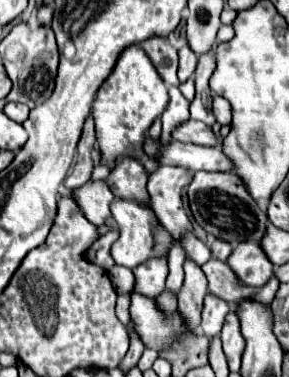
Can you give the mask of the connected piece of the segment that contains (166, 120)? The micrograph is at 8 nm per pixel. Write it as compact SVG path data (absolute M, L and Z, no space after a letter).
M171 87L169 95L171 95L169 107L161 115L161 121L163 121L161 139L163 141L171 141L173 139L171 137L173 129L179 127L179 125L183 125L183 121L189 121L189 101L181 95L181 91L177 87Z

